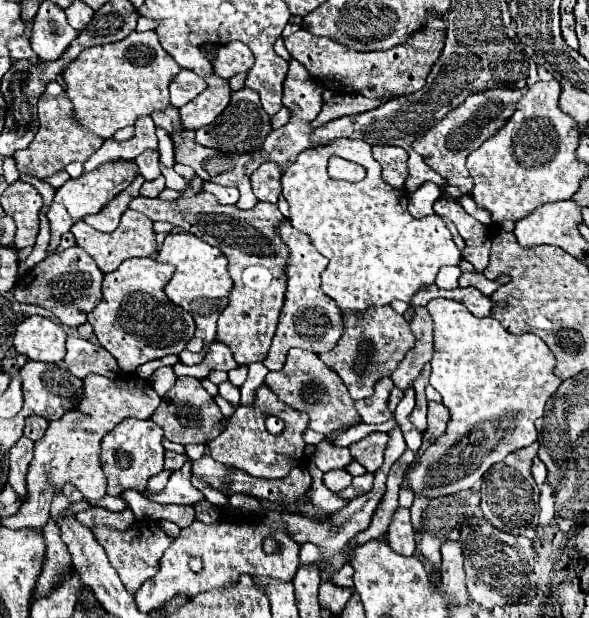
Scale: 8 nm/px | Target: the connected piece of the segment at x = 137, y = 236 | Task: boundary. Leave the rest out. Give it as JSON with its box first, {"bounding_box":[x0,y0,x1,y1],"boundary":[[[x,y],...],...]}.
{"bounding_box":[72,210,156,272],"boundary":[[[126,210],[122,214],[122,220],[120,220],[120,226],[114,230],[114,232],[98,232],[94,230],[92,226],[88,226],[86,222],[76,222],[72,226],[72,234],[76,236],[76,244],[82,246],[98,264],[98,268],[102,272],[112,272],[116,270],[126,258],[132,258],[132,256],[156,256],[156,242],[154,242],[154,230],[152,230],[152,220],[148,220],[144,214],[136,212],[136,210]]]}

